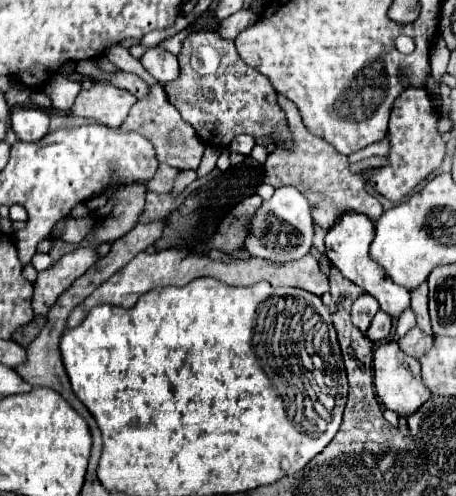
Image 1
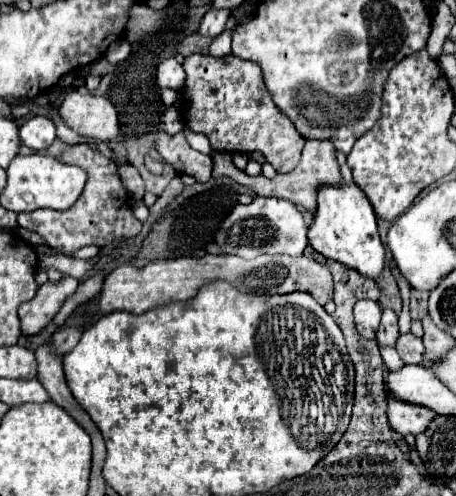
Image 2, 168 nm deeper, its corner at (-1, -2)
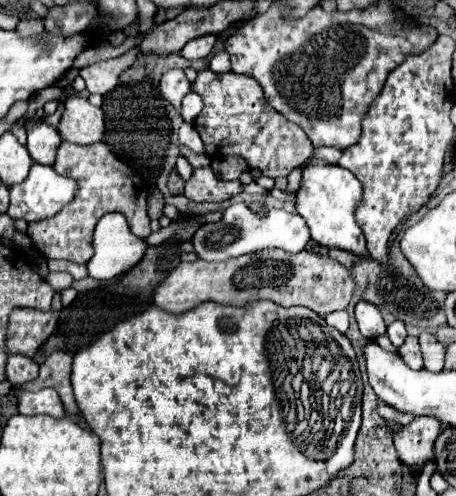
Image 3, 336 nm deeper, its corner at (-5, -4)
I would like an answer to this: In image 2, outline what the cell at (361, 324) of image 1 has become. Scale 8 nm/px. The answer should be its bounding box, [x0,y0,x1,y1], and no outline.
[354,299,380,339]

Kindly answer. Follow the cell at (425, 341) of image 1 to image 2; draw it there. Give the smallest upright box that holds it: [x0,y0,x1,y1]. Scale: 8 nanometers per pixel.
[396,333,426,363]

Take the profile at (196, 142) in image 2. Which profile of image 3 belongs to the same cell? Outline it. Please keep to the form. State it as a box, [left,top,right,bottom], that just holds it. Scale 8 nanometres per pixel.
[160,69,190,111]

